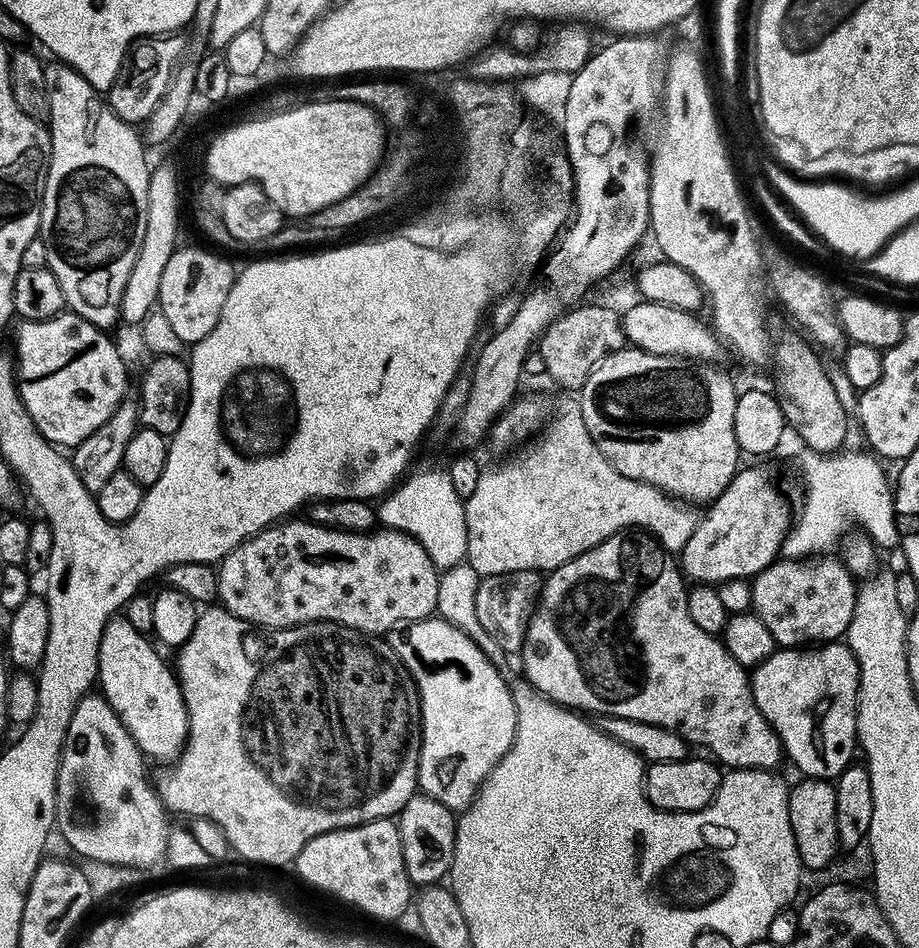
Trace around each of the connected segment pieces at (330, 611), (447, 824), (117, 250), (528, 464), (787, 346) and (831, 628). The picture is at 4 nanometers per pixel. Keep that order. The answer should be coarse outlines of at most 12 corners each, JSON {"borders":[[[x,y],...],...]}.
{"borders":[[[288,518],[218,568],[264,630],[387,634],[436,612],[405,532]],[[423,794],[398,814],[413,886],[452,871],[457,817]],[[52,62],[38,237],[65,305],[121,319],[146,234],[133,125]],[[566,396],[536,444],[481,471],[465,559],[549,572],[647,530],[681,552],[697,513],[626,478]],[[796,334],[772,348],[774,394],[807,449],[839,451],[844,406]],[[780,558],[751,577],[781,649],[836,642],[857,581],[840,558]]]}

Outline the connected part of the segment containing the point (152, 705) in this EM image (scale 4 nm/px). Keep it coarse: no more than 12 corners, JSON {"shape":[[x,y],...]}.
{"shape":[[109,620],[98,688],[145,757],[188,741],[175,671]]}

